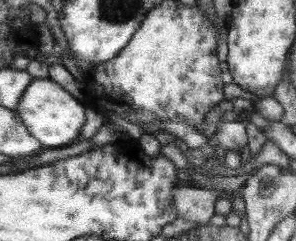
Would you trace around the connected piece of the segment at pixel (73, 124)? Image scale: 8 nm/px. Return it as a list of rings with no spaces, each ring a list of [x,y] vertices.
[[[36,78],[25,91],[25,96],[21,97],[21,104],[16,111],[23,118],[29,132],[43,144],[43,147],[62,148],[61,146],[69,146],[77,138],[81,138],[81,128],[85,124],[85,107],[85,102],[79,101],[55,80]]]

